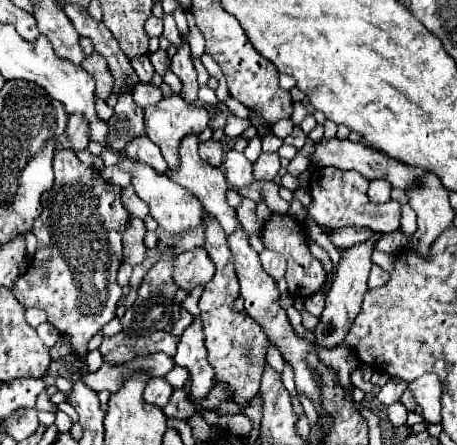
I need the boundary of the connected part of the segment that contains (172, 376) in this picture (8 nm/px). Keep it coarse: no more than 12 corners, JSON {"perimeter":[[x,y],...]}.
{"perimeter":[[174,366],[164,380],[176,390],[188,380],[188,370]]}

